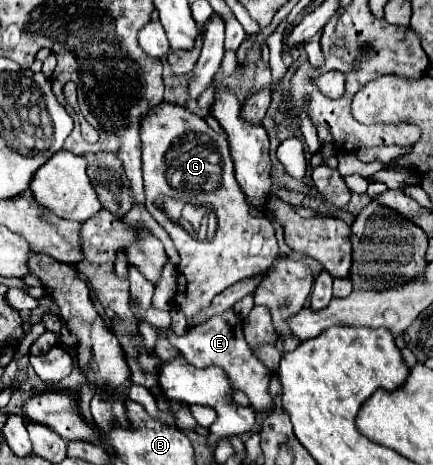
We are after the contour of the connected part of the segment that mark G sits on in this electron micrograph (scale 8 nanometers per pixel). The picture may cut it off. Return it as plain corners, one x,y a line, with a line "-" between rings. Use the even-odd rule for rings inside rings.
161,101
149,109
141,121
143,149
143,179
145,207
155,221
173,239
181,263
177,269
175,303
185,315
197,315
209,307
211,299
227,287
255,275
263,275
277,259
277,239
271,221
261,215
251,215
233,171
227,139
215,133
201,117
175,103
-
167,195
191,205
207,205
217,215
217,231
213,239
199,241
191,237
179,223
173,223
157,205
157,197

